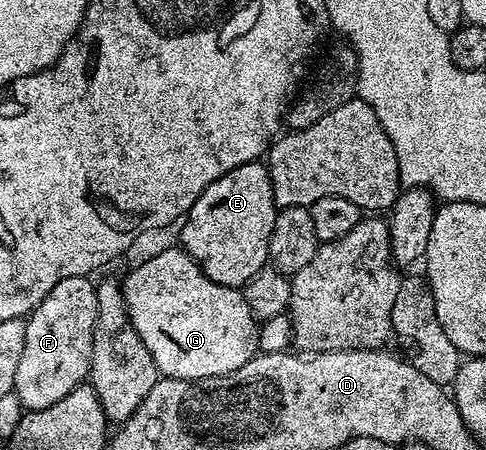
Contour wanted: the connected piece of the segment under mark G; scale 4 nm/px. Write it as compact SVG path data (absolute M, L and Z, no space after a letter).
M173 245L173 247L166 248L165 251L158 252L157 255L150 256L149 259L142 260L125 279L122 279L122 286L124 288L128 319L134 325L138 337L142 337L142 345L146 345L146 349L150 349L150 353L154 357L156 370L161 376L170 379L209 379L210 377L225 375L226 373L234 373L234 369L242 369L242 365L246 365L246 361L250 361L257 355L258 320L252 315L250 306L246 303L243 290L234 287L223 287L214 281L210 281L210 277L206 277L206 273L202 273L199 265L179 246Z

